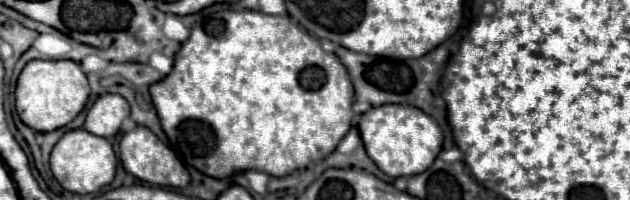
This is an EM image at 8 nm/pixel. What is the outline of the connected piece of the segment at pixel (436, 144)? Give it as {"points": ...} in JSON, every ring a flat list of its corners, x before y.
{"points":[[380,105,360,117,360,137,370,159,390,177,412,177,424,173,442,149,442,129,434,117,410,105]]}

